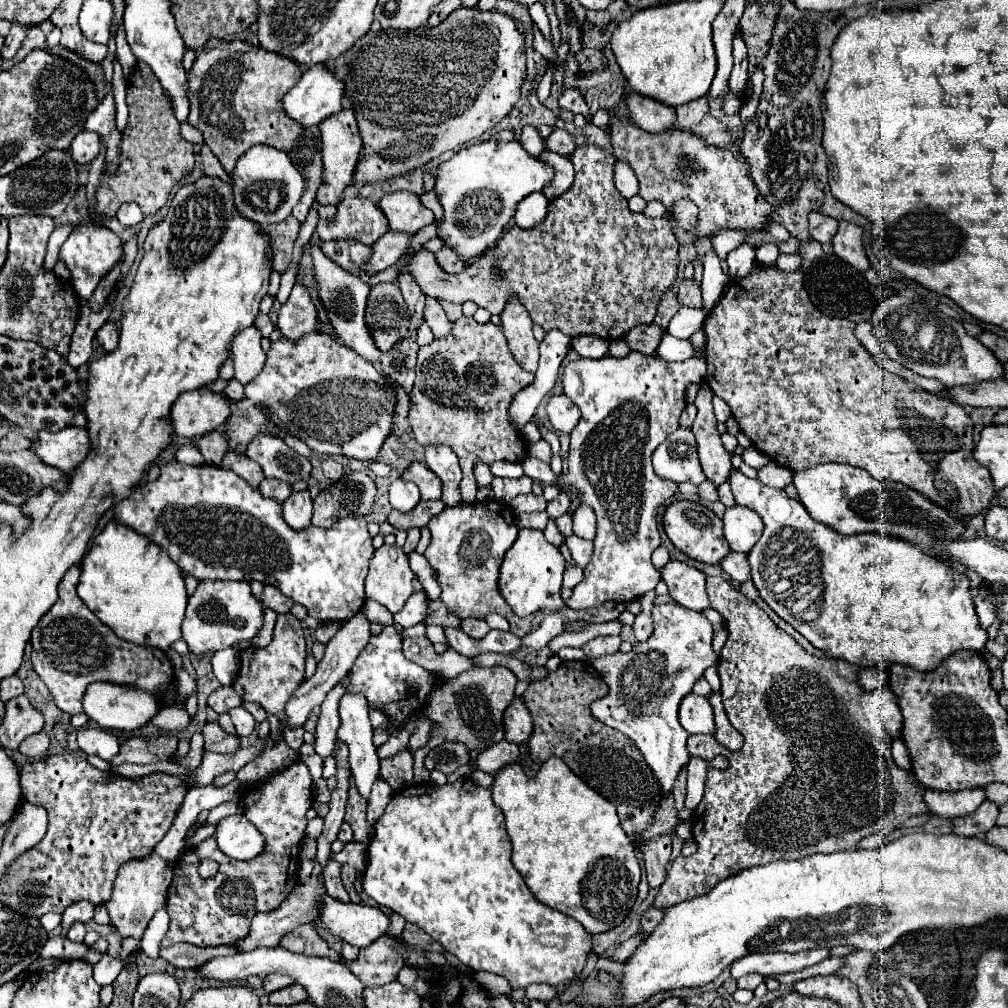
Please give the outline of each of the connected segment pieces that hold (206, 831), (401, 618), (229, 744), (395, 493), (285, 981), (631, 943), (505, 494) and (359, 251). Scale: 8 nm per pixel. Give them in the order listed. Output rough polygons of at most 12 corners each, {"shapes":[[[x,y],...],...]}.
{"shapes":[[[203,826],[189,838],[187,850],[197,850],[215,826]],[[415,592],[393,618],[403,628],[419,624],[427,614],[425,592]],[[207,722],[201,732],[205,750],[233,754],[239,736],[227,734],[217,722]],[[395,480],[389,502],[399,512],[409,512],[419,502],[413,482]],[[267,974],[263,990],[267,994],[293,984],[289,976]],[[647,934],[631,936],[615,948],[615,960],[627,960]],[[499,478],[491,488],[497,502],[509,504],[515,496],[529,494],[533,480]],[[357,240],[323,242],[321,250],[343,270],[357,274],[371,246]]]}

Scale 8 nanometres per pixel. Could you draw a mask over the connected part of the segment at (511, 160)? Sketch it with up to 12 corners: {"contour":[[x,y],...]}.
{"contour":[[517,140],[439,166],[439,236],[469,262],[553,166]]}

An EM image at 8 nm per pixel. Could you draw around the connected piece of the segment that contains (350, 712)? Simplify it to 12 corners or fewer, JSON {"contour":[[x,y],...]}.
{"contour":[[361,694],[339,704],[337,744],[363,798],[379,772],[369,704]]}

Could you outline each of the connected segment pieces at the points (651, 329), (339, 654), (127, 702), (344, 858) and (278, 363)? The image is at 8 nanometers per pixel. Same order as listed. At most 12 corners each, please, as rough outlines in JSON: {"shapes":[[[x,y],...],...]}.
{"shapes":[[[655,324],[631,328],[623,340],[631,350],[655,354],[665,330]],[[361,612],[327,644],[317,672],[287,702],[287,724],[303,726],[347,676],[369,642]],[[89,684],[83,712],[107,730],[137,730],[159,700],[133,686]],[[351,840],[333,860],[367,868],[367,846]],[[335,338],[271,342],[229,398],[229,450],[273,414],[313,452],[373,462],[395,384]]]}

